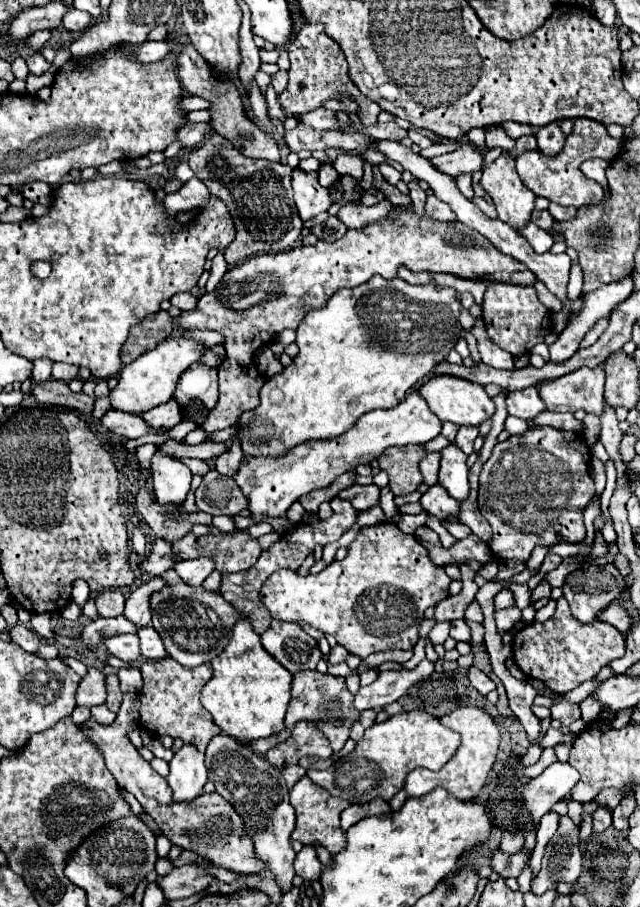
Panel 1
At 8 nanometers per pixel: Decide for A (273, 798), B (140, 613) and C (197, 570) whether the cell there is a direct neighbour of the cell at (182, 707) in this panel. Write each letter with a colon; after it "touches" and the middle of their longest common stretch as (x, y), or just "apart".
A: touches (210, 740)
B: apart
C: apart

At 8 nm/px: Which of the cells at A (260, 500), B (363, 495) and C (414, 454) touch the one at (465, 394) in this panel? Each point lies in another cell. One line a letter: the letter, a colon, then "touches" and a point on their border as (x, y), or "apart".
A: touches (428, 406)
B: apart
C: apart

